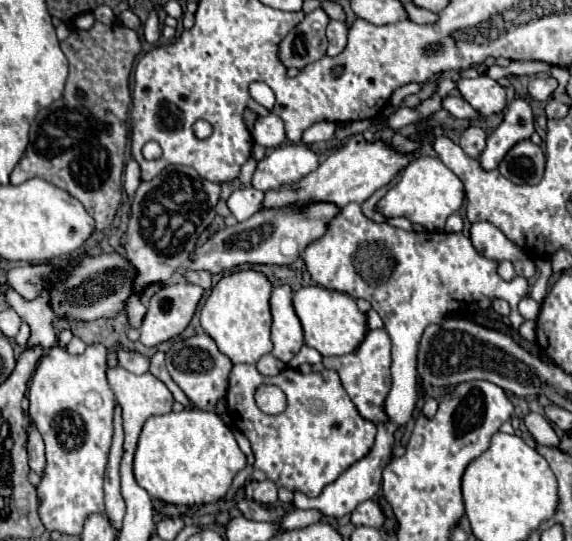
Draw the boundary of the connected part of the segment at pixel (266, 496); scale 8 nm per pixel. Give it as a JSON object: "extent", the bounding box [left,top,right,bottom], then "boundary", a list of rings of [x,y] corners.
{"extent":[245,481,277,503],"boundary":[[[249,481],[245,485],[245,495],[257,503],[275,503],[277,501],[277,485],[273,481]]]}

